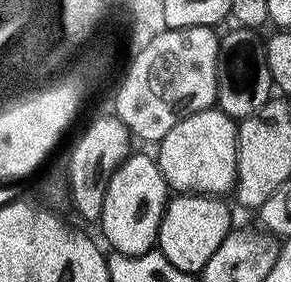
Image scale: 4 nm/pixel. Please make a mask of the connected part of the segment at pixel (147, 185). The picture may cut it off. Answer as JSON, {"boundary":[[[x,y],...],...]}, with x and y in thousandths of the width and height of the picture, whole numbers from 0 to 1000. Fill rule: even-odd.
{"boundary":[[[478,535],[454,539],[375,635],[361,720],[333,787],[337,809],[354,809],[351,851],[368,851],[392,894],[423,897],[436,911],[467,911],[536,879],[577,709],[574,638],[553,621],[543,567],[529,553],[502,557]]]}

